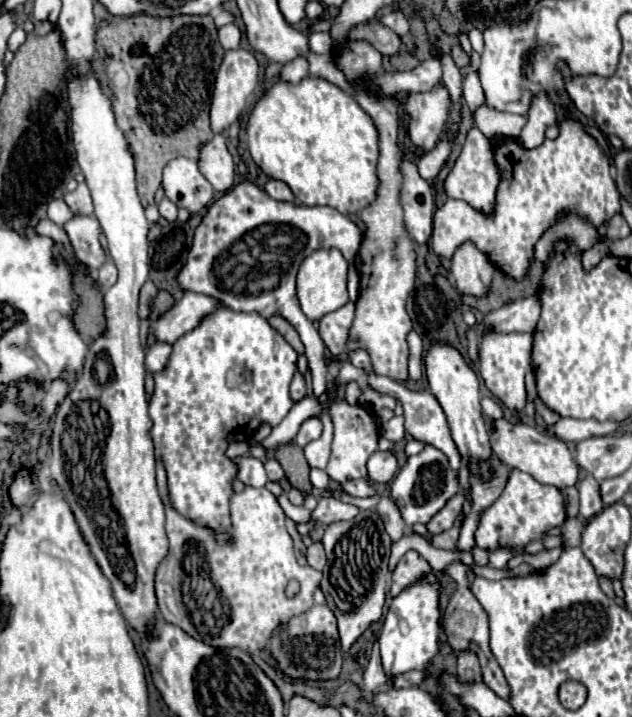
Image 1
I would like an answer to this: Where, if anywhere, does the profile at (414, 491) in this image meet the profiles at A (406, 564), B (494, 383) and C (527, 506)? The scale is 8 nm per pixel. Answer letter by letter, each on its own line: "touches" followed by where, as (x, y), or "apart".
A: apart
B: apart
C: apart

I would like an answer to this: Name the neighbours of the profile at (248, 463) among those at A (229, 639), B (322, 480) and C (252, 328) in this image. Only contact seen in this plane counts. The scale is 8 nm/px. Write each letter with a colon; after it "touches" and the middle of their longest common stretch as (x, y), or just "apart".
A: touches (255, 486)
B: apart
C: touches (237, 468)

